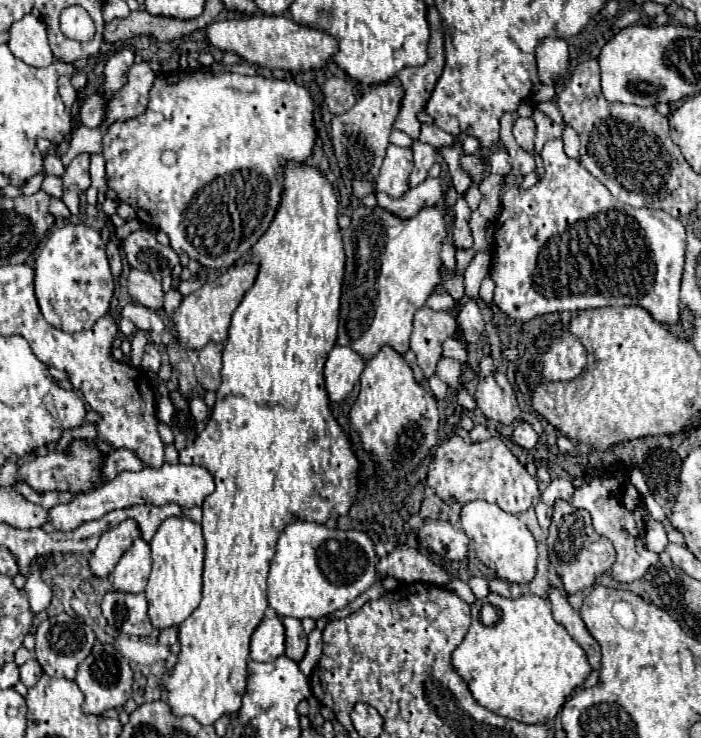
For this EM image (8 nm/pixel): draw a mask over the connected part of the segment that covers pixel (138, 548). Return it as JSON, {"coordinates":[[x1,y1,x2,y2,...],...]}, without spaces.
{"coordinates":[[136,538,130,550,124,552,120,562,112,572,112,586,118,592,144,592,146,580,150,576,152,558,150,558,150,544,142,538]]}

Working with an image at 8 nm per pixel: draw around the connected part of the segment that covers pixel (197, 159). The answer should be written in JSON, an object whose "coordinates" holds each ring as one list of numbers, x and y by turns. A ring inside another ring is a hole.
{"coordinates":[[174,72,170,76,160,76,154,80,150,90,150,104,148,110,126,122,112,124,102,140,102,156,106,160,106,182,112,188,120,202,126,202,134,208,138,220,142,224,160,228,170,236,170,246,180,254,186,252,190,258,196,258,204,268,228,268,236,264,244,256,244,250,250,250,260,236,272,224,282,192,284,192,284,170,286,162,306,162,312,156,314,142,316,142,316,128,314,128,314,100,310,92,296,84,294,80,280,80,280,78,264,78,264,76,244,76,244,74,212,74,212,72]]}

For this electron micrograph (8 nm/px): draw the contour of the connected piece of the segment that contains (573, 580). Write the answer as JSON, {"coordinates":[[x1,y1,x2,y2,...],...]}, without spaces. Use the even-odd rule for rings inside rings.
{"coordinates":[[562,500,554,504,554,516,548,534,548,554,550,564,560,574,564,590,568,594,576,594,592,586,594,580,600,574,608,572,616,560,616,550,612,548,612,542,592,528,592,518,588,516,588,512,574,508,572,504]]}

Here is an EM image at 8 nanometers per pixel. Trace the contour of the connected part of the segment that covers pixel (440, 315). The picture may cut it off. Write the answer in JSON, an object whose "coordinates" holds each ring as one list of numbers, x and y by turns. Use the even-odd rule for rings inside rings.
{"coordinates":[[428,306,416,312,410,348,414,350,426,378,436,372,436,364,442,358,442,342,448,336,454,336,456,326,456,320,448,312,434,312]]}

